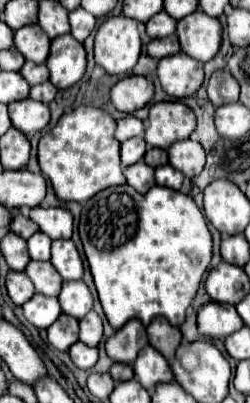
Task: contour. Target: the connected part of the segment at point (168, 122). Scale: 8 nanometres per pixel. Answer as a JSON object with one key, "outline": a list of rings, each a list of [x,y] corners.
{"outline":[[[181,101],[155,103],[145,123],[145,141],[149,147],[169,149],[175,141],[187,139],[195,129],[193,111]]]}

